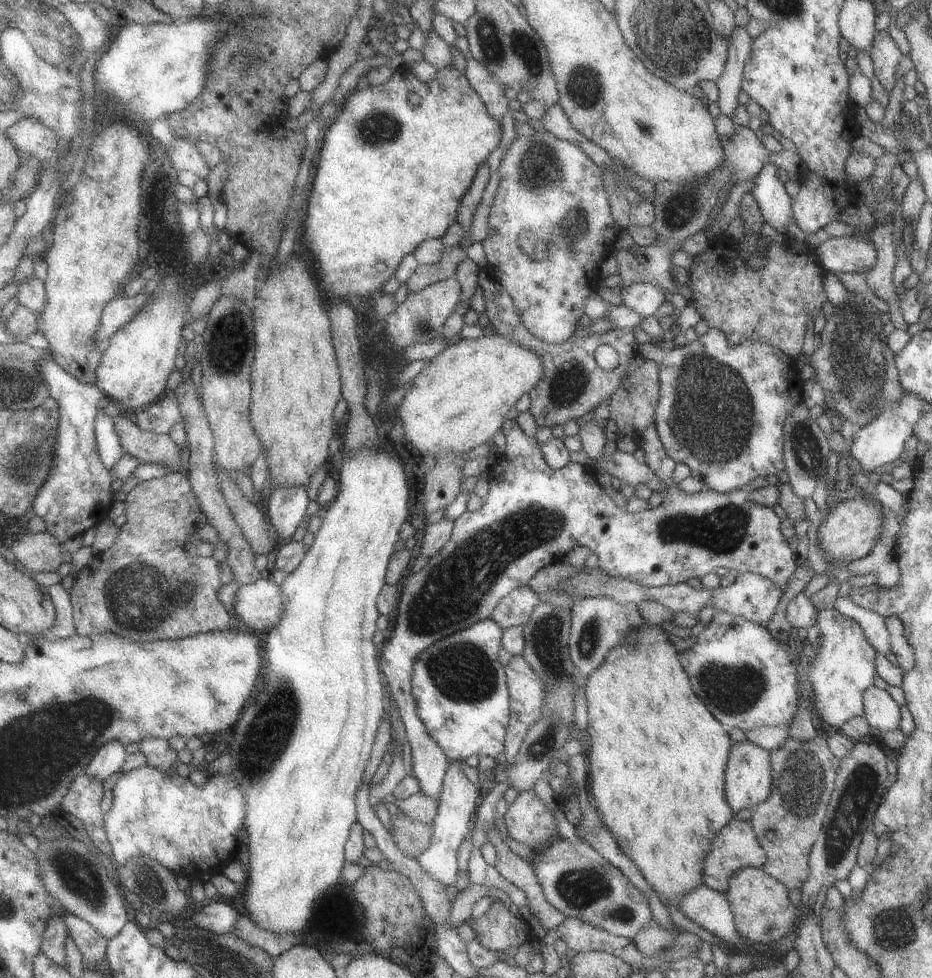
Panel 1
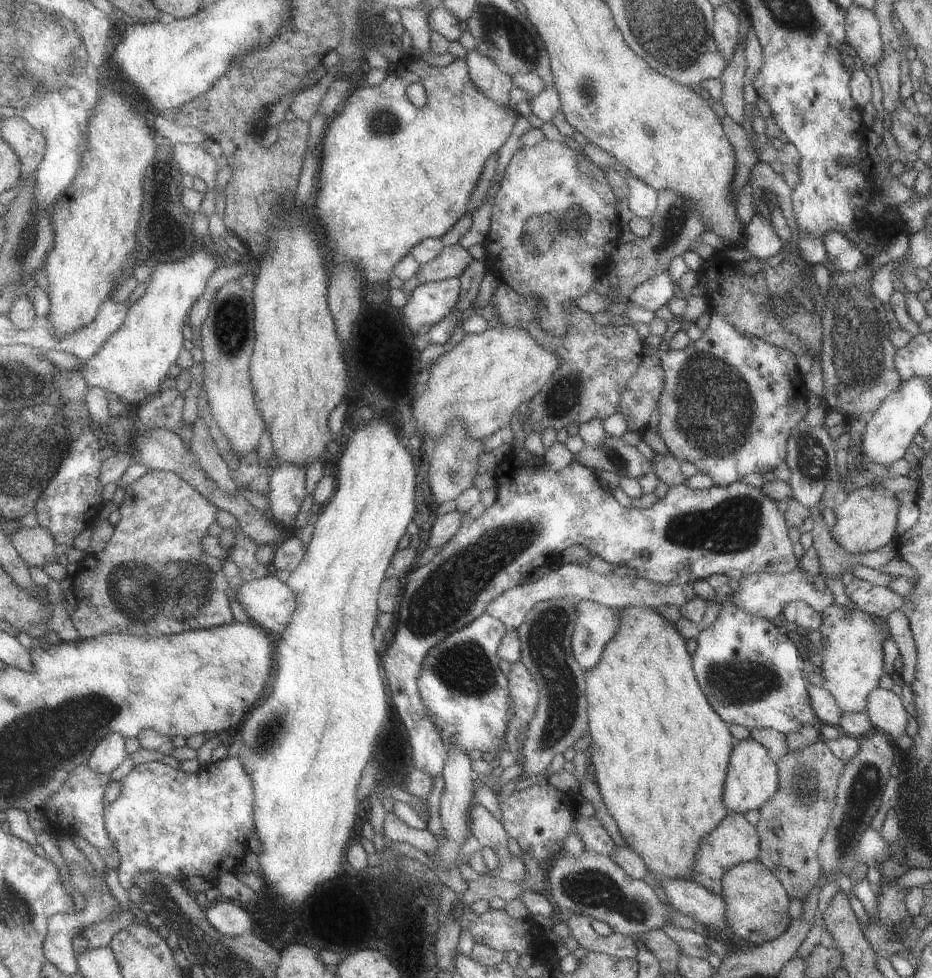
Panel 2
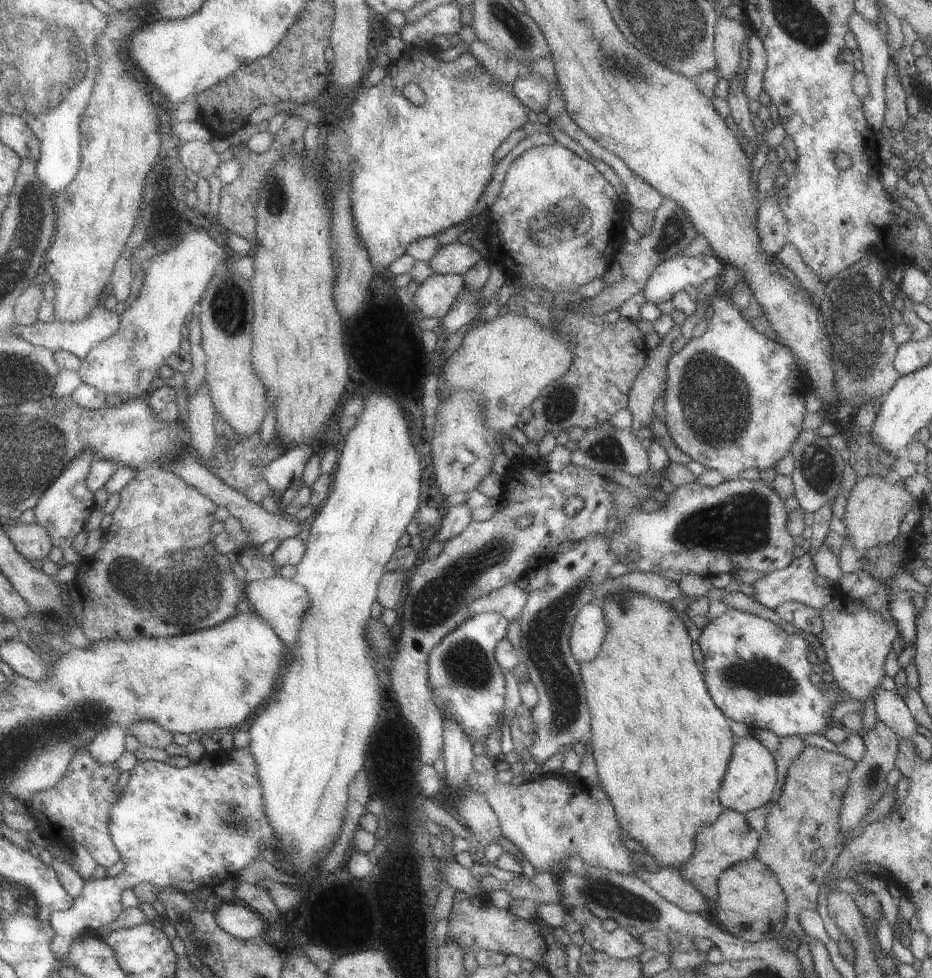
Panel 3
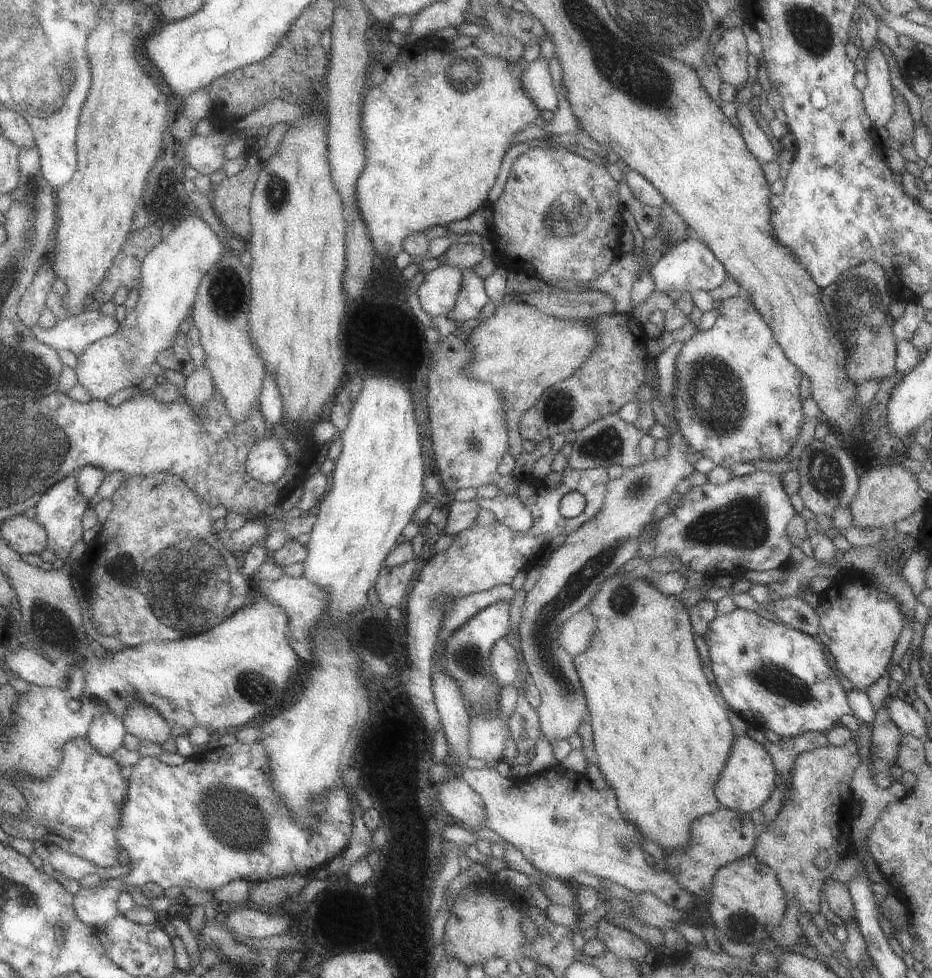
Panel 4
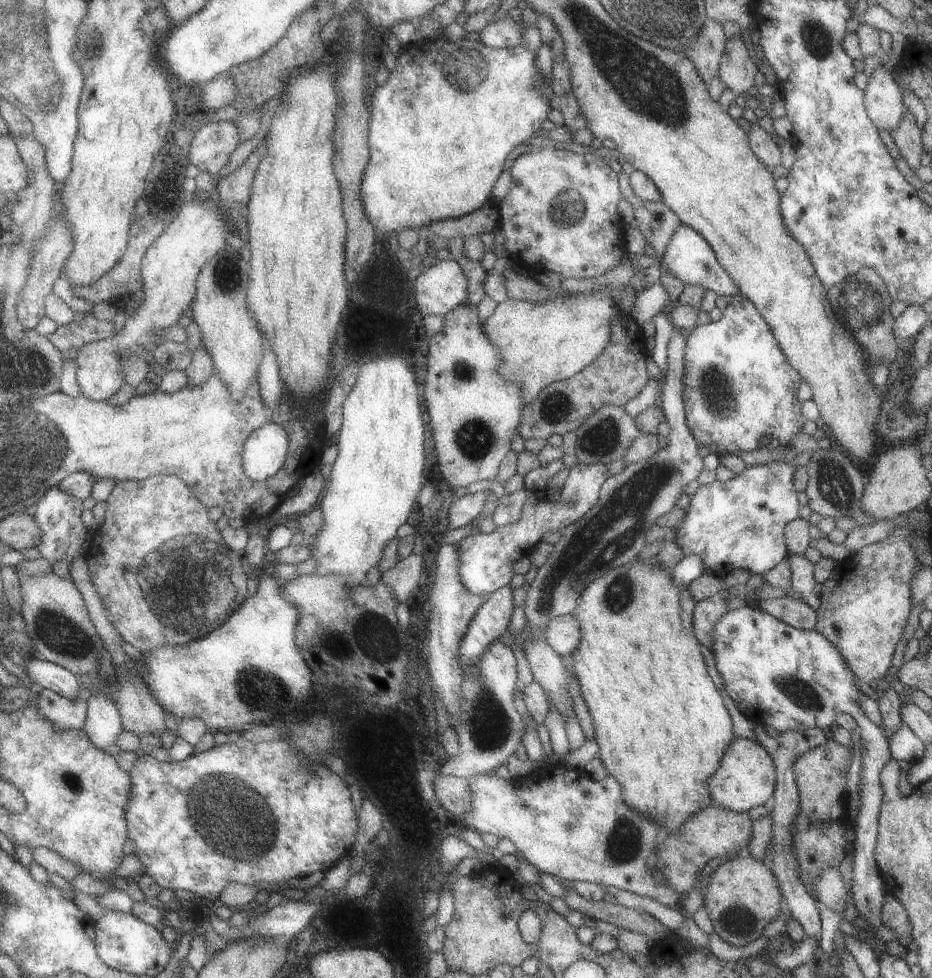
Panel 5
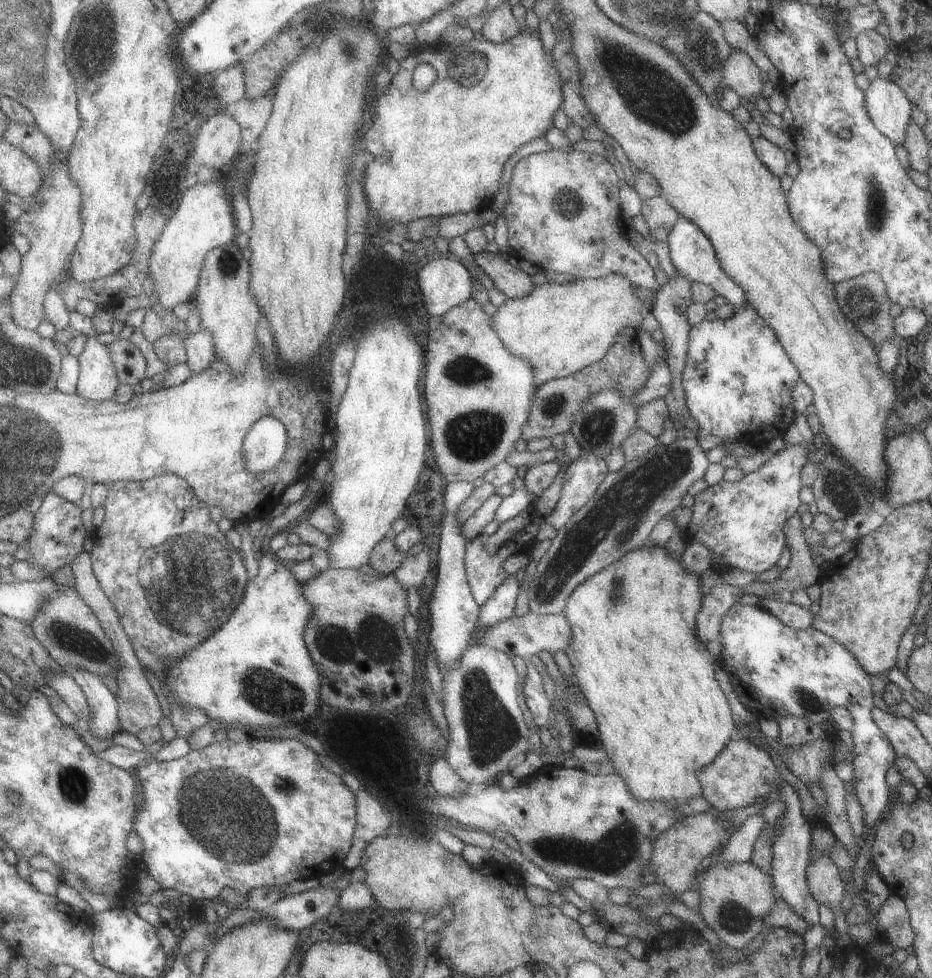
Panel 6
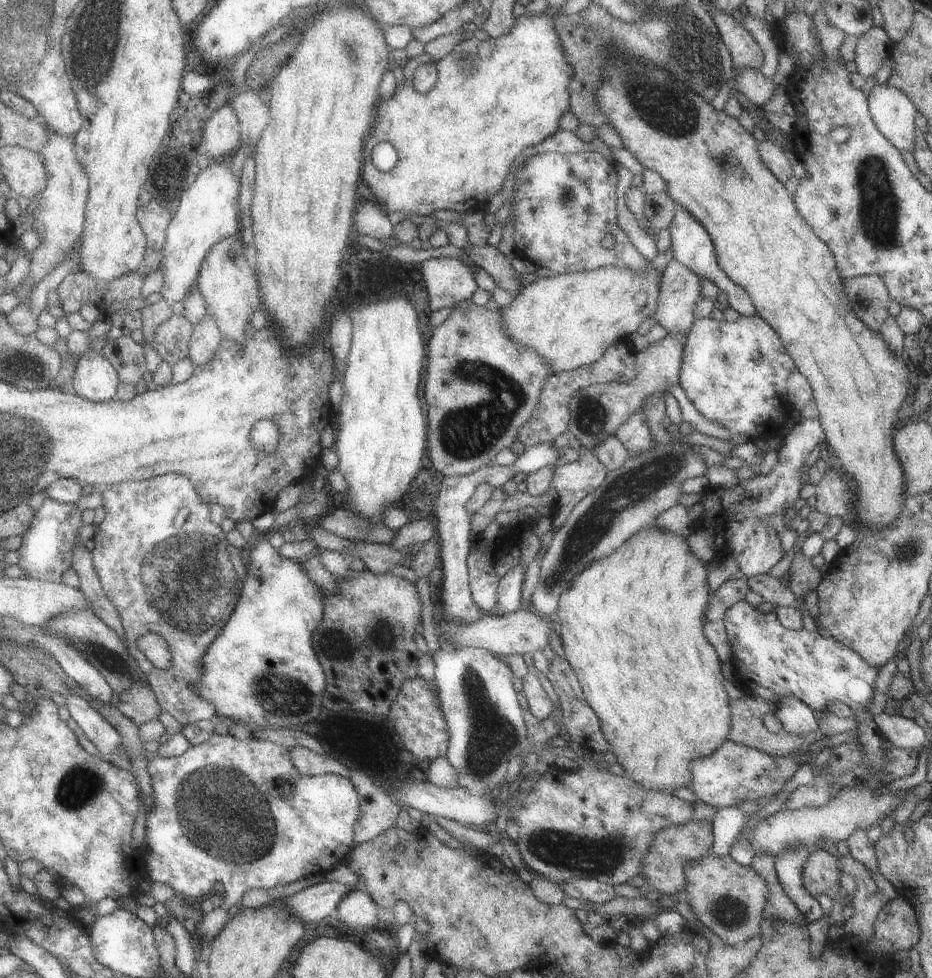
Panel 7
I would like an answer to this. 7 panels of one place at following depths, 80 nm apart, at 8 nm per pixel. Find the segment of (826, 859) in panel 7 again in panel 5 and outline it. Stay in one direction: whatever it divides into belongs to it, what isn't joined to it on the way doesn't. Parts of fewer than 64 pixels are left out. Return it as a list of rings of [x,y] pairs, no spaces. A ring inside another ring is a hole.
[[[824,868],[814,884],[814,891],[820,906],[844,914],[847,889],[845,889],[845,884],[841,881],[837,868]]]

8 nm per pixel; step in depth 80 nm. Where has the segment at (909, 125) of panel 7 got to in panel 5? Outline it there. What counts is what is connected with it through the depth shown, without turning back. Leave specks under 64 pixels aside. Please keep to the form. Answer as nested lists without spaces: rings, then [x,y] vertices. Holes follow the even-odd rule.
[[[881,64],[867,79],[864,92],[864,109],[877,130],[893,130],[901,118],[905,106],[893,74]]]

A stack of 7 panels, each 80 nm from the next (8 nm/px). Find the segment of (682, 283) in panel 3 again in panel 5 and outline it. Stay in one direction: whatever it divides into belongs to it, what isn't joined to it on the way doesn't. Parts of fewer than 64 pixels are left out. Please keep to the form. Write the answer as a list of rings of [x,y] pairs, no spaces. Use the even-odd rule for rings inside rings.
[[[679,224],[671,235],[669,244],[665,252],[658,259],[660,272],[671,273],[677,280],[680,280],[684,286],[693,285],[702,288],[704,291],[713,290],[715,295],[731,296],[739,294],[738,287],[729,278],[729,275],[723,270],[723,267],[716,261],[711,247],[704,241],[703,237],[687,225]]]

